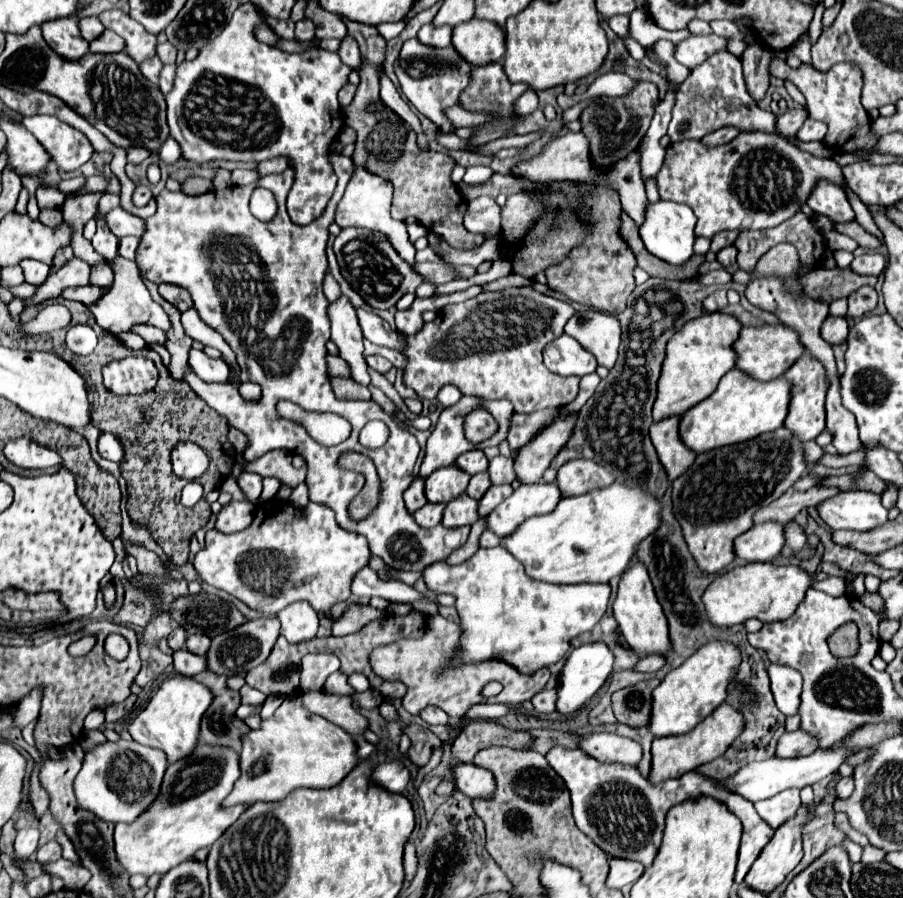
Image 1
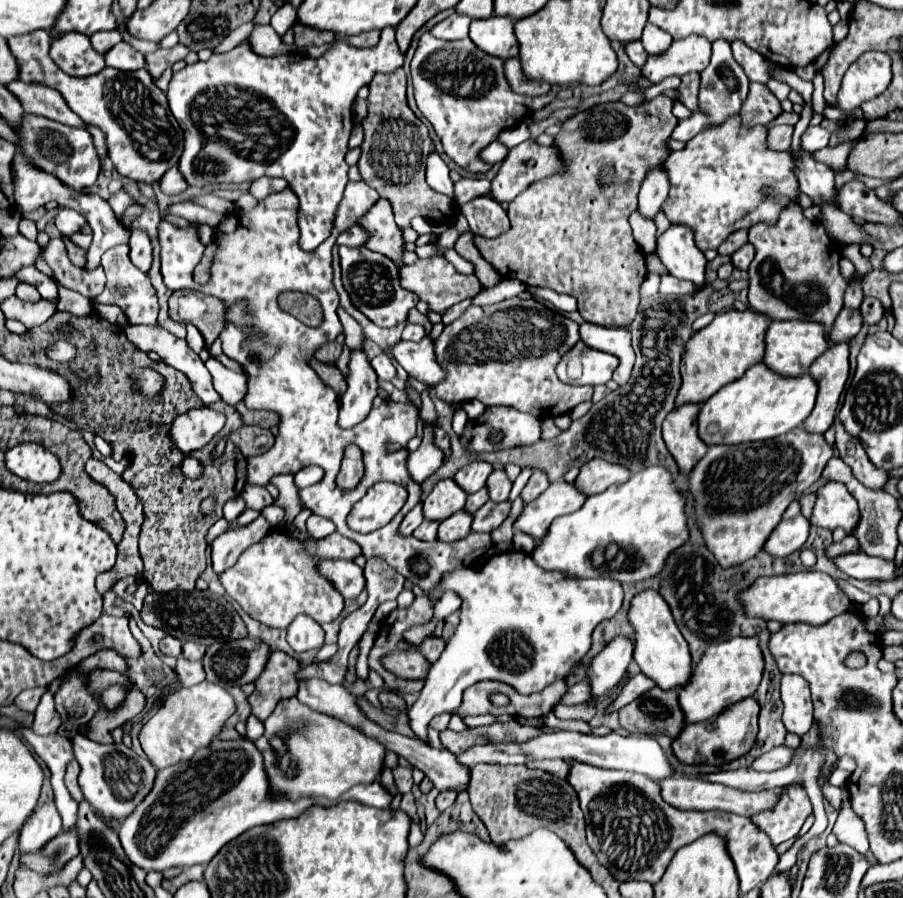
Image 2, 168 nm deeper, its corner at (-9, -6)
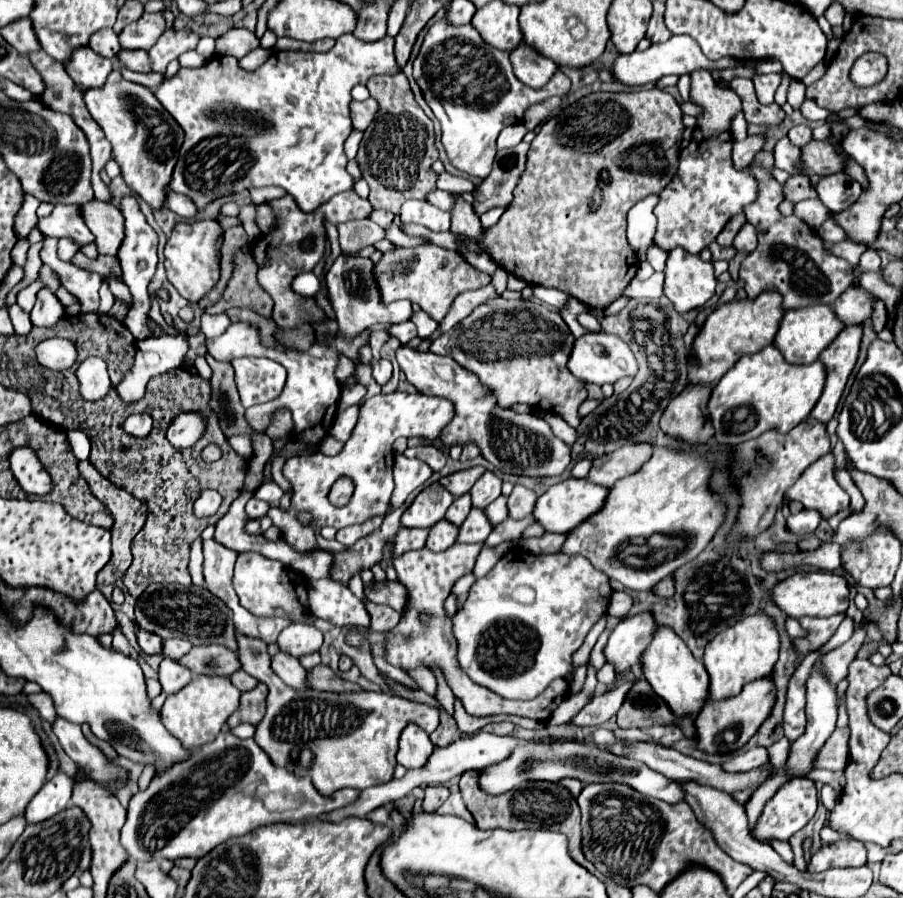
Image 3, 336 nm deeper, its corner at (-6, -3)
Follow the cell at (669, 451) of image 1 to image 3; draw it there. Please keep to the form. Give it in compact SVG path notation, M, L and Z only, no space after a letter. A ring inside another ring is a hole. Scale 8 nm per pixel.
M688 385L678 399L672 399L660 419L660 429L680 441L706 443L714 429L706 415L712 385Z

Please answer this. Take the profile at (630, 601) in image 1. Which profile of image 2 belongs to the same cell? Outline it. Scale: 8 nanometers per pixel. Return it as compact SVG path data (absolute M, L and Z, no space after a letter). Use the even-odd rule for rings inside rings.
M645 590L637 594L631 602L629 610L629 622L635 628L635 662L639 664L641 672L651 678L659 688L671 690L671 688L683 688L693 672L691 666L691 654L687 648L685 638L681 636L671 610L663 598L659 598L657 592Z

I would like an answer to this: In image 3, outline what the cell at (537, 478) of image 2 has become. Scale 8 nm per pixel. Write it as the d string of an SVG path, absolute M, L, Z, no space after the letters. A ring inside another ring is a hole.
M514 485L514 491L508 497L508 509L512 519L524 519L530 515L536 503L536 493L524 485Z

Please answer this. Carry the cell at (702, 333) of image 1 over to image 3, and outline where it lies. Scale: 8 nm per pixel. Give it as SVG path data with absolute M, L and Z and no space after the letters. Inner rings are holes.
M764 291L754 301L750 301L750 299L736 301L734 299L730 303L716 307L716 311L712 315L708 315L708 319L704 321L700 333L696 335L696 339L692 343L696 363L692 361L694 373L690 373L690 383L692 385L716 383L726 375L726 371L742 355L758 353L764 347L768 347L774 341L782 315L784 315L782 297L776 291Z

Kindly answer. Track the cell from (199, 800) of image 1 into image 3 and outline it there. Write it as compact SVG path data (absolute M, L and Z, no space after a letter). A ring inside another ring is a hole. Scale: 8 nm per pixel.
M220 733L214 741L192 751L190 759L174 763L162 775L156 775L148 789L138 791L128 805L128 819L120 831L122 847L136 861L160 861L170 859L176 861L180 857L200 859L210 853L216 845L246 835L258 825L272 823L298 823L310 817L320 817L328 811L336 811L340 807L348 807L358 799L358 789L340 789L334 795L320 795L308 777L290 775L290 771L274 767L268 755L256 745L254 739L240 739L232 733Z

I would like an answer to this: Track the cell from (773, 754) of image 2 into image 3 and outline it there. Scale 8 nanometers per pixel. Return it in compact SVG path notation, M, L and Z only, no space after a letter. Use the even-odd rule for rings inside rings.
M756 747L756 749L750 749L726 763L722 763L722 767L730 773L740 773L740 771L750 771L754 767L760 767L764 763L770 761L770 755L768 755L768 749L766 747Z

